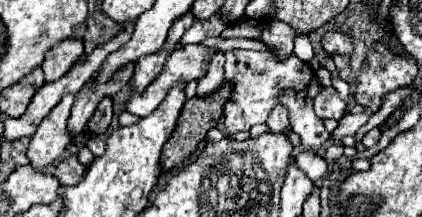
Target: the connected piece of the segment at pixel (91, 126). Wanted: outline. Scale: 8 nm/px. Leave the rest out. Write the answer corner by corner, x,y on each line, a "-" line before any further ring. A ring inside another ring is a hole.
104,98
104,100
98,104
94,116
92,116
90,122
88,122
88,132
94,134
94,136
104,134
106,128
110,126
110,120
112,120
112,100
110,100
110,98

